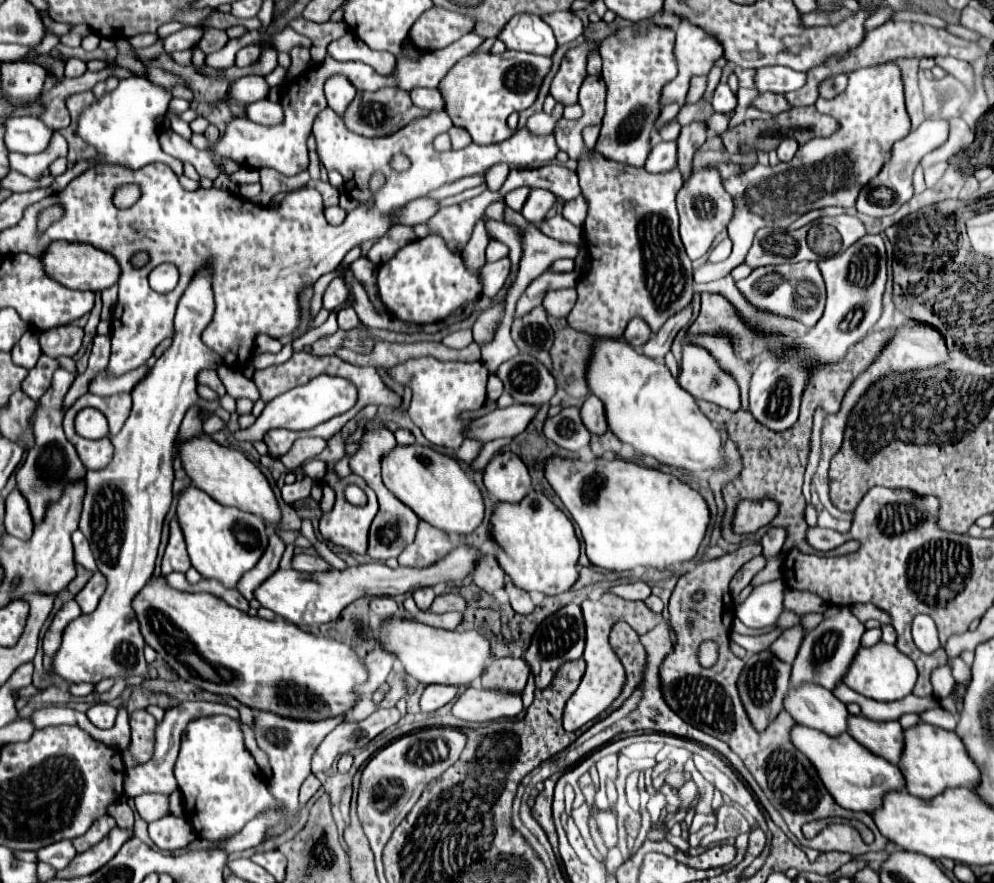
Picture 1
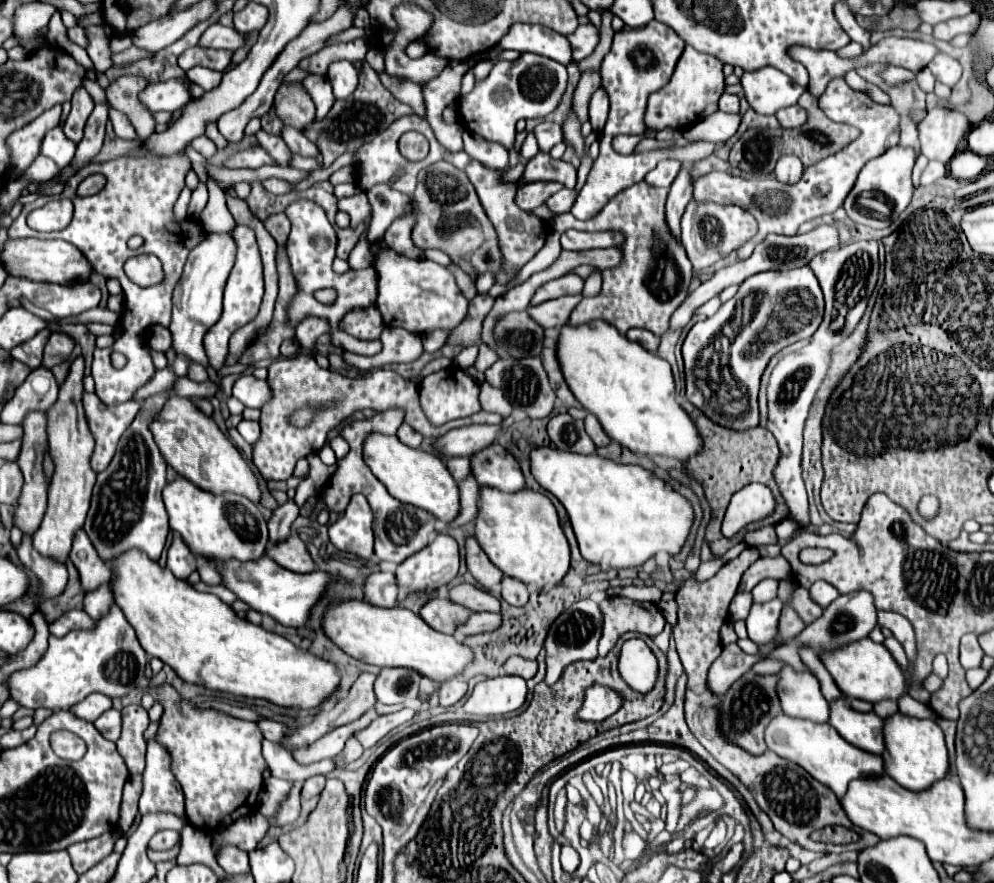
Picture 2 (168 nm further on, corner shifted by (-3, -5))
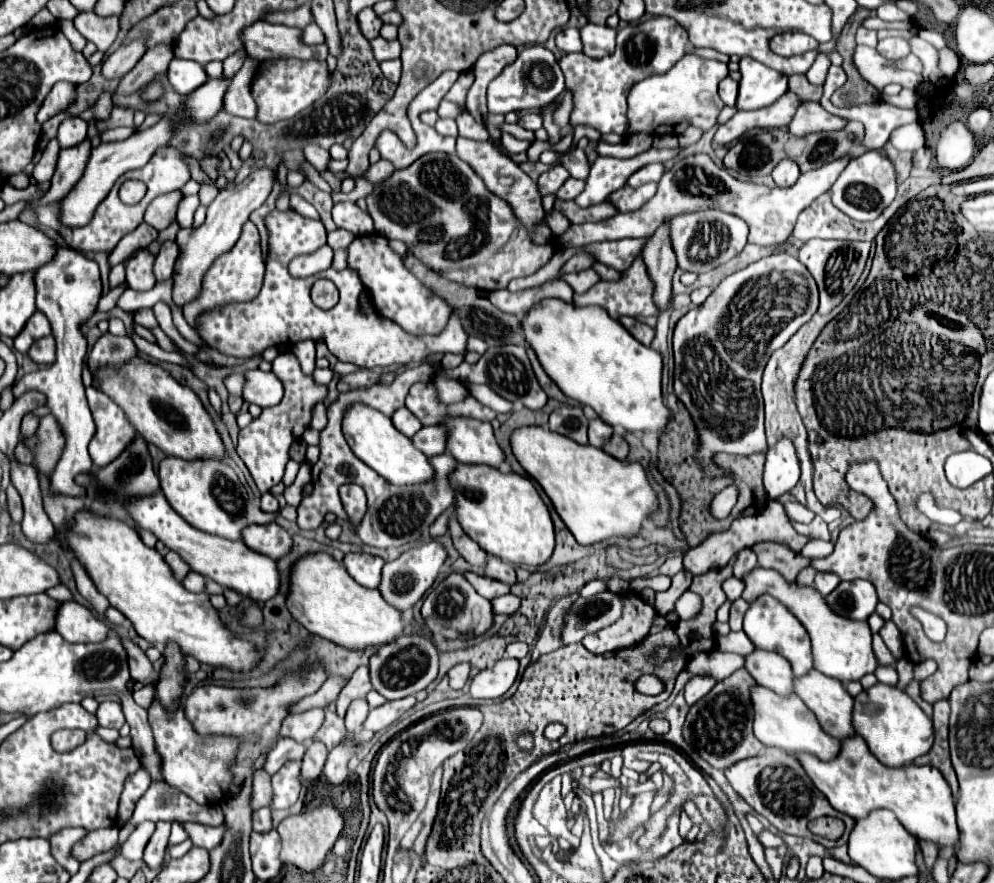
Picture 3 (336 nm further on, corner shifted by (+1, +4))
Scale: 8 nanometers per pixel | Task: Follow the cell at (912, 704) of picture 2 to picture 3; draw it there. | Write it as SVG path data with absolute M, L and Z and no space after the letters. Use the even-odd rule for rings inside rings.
M878 664L878 668L874 670L874 676L878 678L878 682L884 682L888 686L896 686L898 684L898 674L894 666L882 666Z

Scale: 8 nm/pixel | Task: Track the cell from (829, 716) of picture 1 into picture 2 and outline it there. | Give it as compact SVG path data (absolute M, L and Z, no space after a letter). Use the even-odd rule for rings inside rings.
M786 665L778 673L778 677L778 697L782 703L782 711L788 717L828 723L830 703L822 697L818 679L812 677L812 673L796 673Z

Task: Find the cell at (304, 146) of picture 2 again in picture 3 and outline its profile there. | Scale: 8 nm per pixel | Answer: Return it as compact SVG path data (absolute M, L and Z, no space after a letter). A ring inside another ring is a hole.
M310 144L310 146L304 148L304 156L306 156L306 160L308 160L318 172L326 172L326 170L328 170L328 164L330 164L330 160L332 160L328 150L318 148L318 146L314 146L314 144Z

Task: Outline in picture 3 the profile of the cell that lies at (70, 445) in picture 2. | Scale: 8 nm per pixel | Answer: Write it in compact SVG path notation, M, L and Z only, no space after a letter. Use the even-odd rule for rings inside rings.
M60 248L56 252L56 258L36 272L36 308L44 312L46 318L52 322L50 326L52 326L52 336L56 340L56 362L52 364L52 368L34 372L32 376L24 376L22 380L13 384L12 388L15 399L29 390L46 394L48 406L56 416L56 420L60 422L62 432L66 434L64 452L56 464L56 470L52 472L52 490L70 494L70 496L86 494L86 490L78 486L74 478L82 472L92 470L88 442L94 436L96 428L84 396L81 377L86 350L88 350L86 336L82 334L82 324L88 322L88 318L96 312L100 296L102 296L102 282L100 282L98 264L86 258L82 252L74 252L72 248Z

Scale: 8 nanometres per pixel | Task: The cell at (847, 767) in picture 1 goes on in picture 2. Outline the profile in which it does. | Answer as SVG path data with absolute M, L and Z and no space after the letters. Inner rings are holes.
M780 713L766 729L766 745L770 751L778 753L780 757L802 765L810 775L814 775L822 785L826 785L838 799L846 795L848 783L858 777L876 777L884 775L884 761L880 755L866 753L850 743L846 743L840 733L824 723L812 723L806 719L792 719Z

